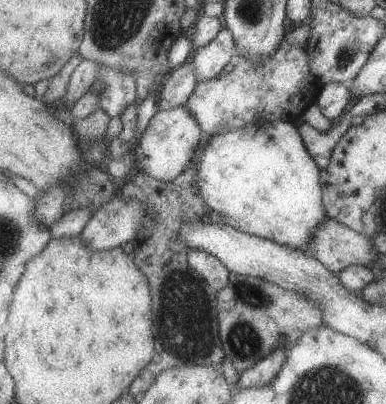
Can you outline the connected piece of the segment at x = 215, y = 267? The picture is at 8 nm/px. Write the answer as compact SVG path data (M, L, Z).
M191 249L188 252L190 267L216 291L224 289L231 271L217 258L205 251Z

